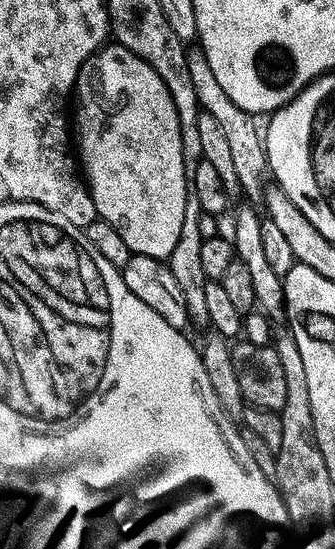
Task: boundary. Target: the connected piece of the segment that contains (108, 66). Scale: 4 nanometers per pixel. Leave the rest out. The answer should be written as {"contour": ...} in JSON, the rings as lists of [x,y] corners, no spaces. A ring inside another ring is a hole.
{"contour":[[[107,45],[89,61],[85,61],[85,65],[79,74],[77,99],[78,95],[79,116],[76,119],[74,116],[73,119],[73,127],[77,132],[77,155],[81,160],[81,167],[85,172],[85,179],[89,184],[89,190],[95,202],[99,219],[121,235],[121,241],[125,241],[125,245],[129,245],[132,255],[144,255],[145,257],[153,257],[154,259],[162,259],[164,261],[170,260],[173,249],[177,249],[177,241],[181,239],[181,228],[185,225],[189,181],[185,177],[185,155],[183,153],[183,142],[181,141],[181,121],[177,117],[177,105],[173,105],[173,97],[169,93],[165,81],[161,81],[161,77],[157,77],[155,70],[145,61],[141,61],[141,57],[137,57],[129,49],[118,45]]]}

